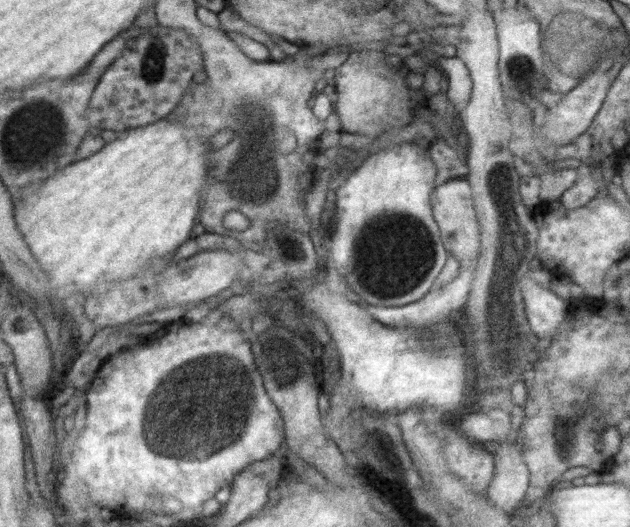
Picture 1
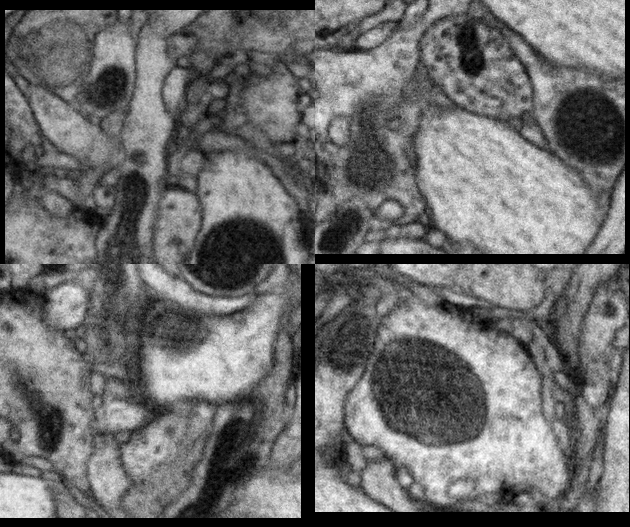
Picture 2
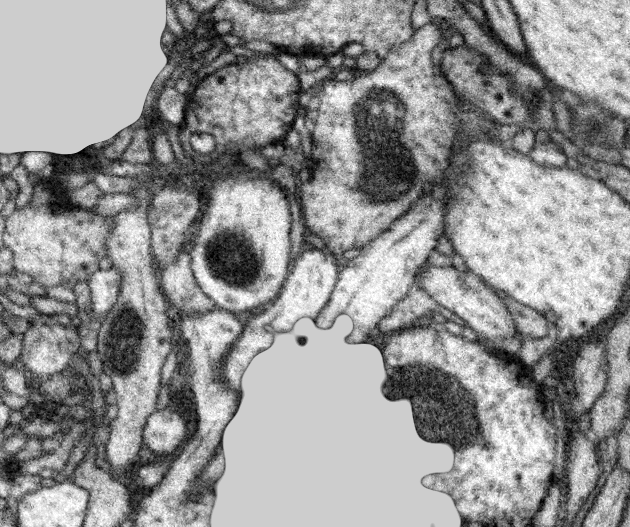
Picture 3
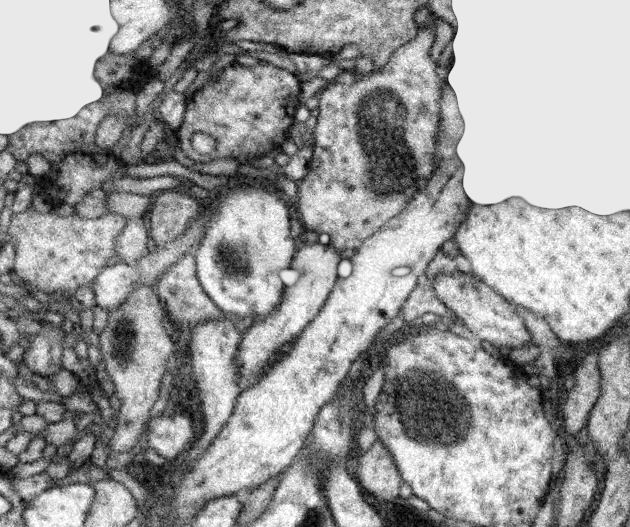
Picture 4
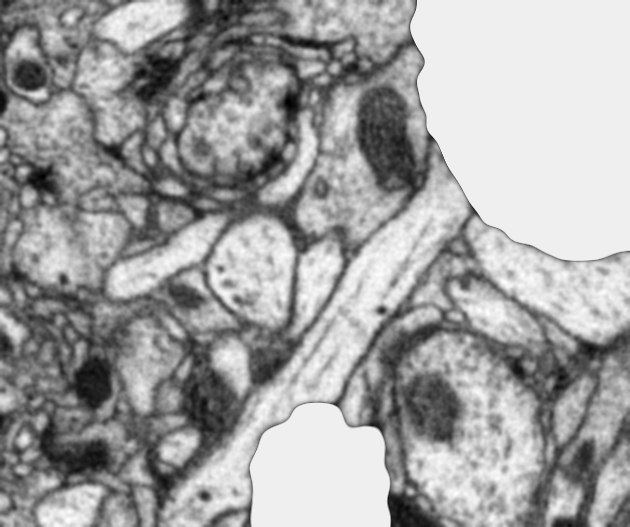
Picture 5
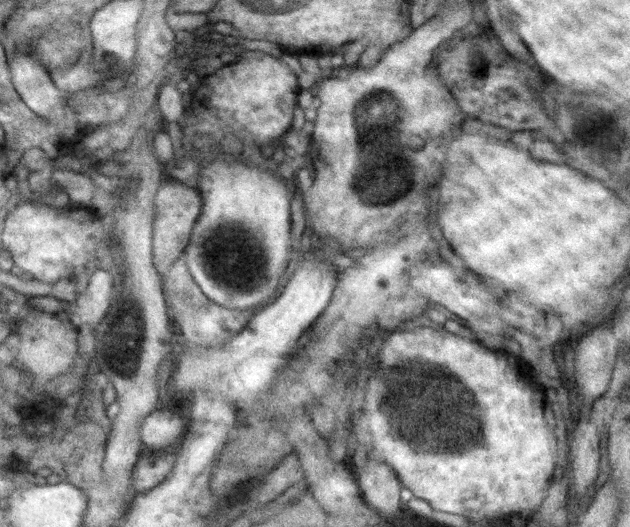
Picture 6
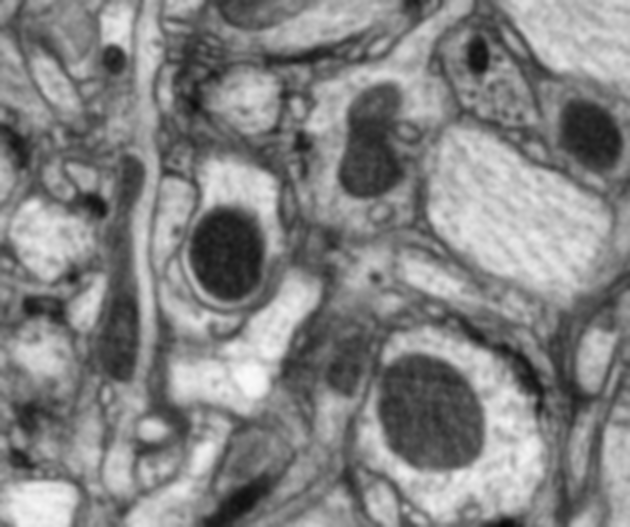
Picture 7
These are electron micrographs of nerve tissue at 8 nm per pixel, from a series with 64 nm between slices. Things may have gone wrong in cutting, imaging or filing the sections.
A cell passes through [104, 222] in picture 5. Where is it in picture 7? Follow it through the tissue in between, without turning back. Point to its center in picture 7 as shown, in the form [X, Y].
[52, 241]

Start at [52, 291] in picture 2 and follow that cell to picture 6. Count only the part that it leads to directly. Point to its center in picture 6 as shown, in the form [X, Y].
[88, 308]

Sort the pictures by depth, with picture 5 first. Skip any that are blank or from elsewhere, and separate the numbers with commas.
5, 4, 3, 6, 7, 1, 2

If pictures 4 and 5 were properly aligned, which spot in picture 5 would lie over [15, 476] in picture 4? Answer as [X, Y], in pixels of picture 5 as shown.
[17, 473]

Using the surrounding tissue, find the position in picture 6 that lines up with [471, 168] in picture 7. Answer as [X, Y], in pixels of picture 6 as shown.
[479, 171]

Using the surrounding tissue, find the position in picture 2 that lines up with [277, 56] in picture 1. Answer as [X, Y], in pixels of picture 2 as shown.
[347, 46]

